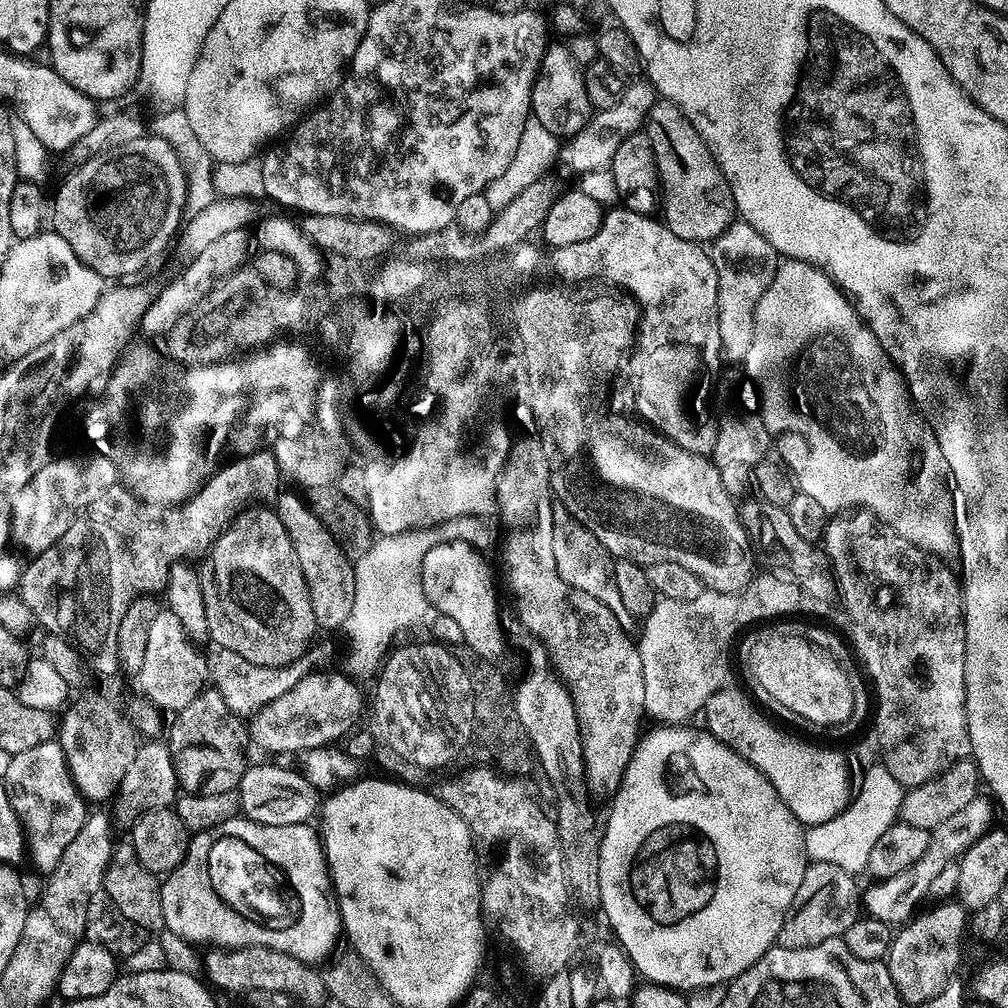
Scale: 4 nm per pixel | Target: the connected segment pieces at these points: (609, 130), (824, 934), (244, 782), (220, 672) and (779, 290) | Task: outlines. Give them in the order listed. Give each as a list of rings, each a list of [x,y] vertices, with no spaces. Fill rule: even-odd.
[[[629,83],[625,87],[618,102],[609,108],[601,108],[593,113],[586,126],[572,137],[569,137],[559,149],[558,160],[572,172],[590,172],[607,169],[614,158],[614,150],[622,146],[624,139],[630,134],[641,131],[645,127],[648,111],[656,105],[658,93],[651,83]]]
[[[830,862],[809,863],[806,874],[802,874],[798,894],[794,894],[794,902],[790,902],[784,913],[776,944],[782,948],[805,948],[843,937],[862,912],[862,896],[858,888],[856,892],[856,880],[853,873],[838,870]]]
[[[256,764],[245,767],[238,789],[238,808],[243,819],[266,826],[290,826],[311,821],[318,808],[318,792],[300,774],[276,764]]]
[[[215,646],[209,647],[209,649],[207,649],[206,655],[211,687],[216,688],[218,694],[222,694],[226,706],[230,706],[232,713],[241,718],[251,717],[270,702],[282,698],[282,694],[294,690],[294,686],[298,686],[298,682],[310,672],[310,668],[307,668],[304,662],[284,665],[281,668],[256,666],[251,662],[246,662],[246,659],[242,658],[242,655],[236,654],[234,650]]]
[[[785,259],[772,275],[771,282],[766,286],[762,298],[758,298],[758,306],[754,314],[754,338],[752,345],[746,353],[746,361],[751,379],[758,385],[758,415],[763,420],[769,432],[779,434],[781,432],[793,432],[801,435],[808,453],[808,469],[798,476],[799,491],[810,494],[822,505],[822,510],[829,514],[840,514],[845,510],[863,510],[872,512],[882,522],[886,522],[894,530],[910,542],[914,542],[922,550],[932,553],[941,558],[955,557],[958,552],[956,543],[956,509],[954,507],[954,492],[950,487],[948,463],[942,458],[942,446],[940,439],[934,434],[924,417],[920,415],[917,407],[908,394],[908,383],[904,375],[896,367],[896,363],[888,357],[884,347],[878,342],[878,338],[870,330],[868,323],[856,313],[856,305],[845,296],[844,292],[824,273],[821,268],[815,268],[805,260]]]

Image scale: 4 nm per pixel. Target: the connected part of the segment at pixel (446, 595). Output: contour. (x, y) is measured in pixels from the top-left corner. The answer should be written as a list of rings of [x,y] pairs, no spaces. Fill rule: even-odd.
[[[443,540],[434,545],[422,558],[422,590],[435,606],[437,613],[455,619],[462,630],[462,638],[475,655],[495,661],[504,648],[504,632],[500,629],[500,606],[492,586],[492,572],[484,561],[481,549],[461,540]]]

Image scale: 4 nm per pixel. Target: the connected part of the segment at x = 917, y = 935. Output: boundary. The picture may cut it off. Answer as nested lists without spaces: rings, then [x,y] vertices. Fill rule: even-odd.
[[[959,902],[933,904],[936,905],[929,912],[921,911],[913,915],[893,935],[886,957],[888,973],[890,978],[894,978],[894,986],[905,1005],[919,1006],[922,1002],[930,1002],[946,991],[951,981],[958,976],[956,971],[960,968],[960,955],[964,952],[964,932],[966,936],[970,913]]]

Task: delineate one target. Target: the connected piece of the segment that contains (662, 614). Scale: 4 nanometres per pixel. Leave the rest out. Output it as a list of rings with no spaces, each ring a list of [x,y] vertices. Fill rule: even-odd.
[[[705,590],[698,598],[694,598],[690,602],[674,602],[673,600],[657,599],[656,605],[652,607],[652,613],[649,616],[643,617],[642,624],[644,630],[638,639],[638,647],[640,650],[640,657],[642,658],[642,678],[646,682],[646,702],[644,703],[644,711],[649,717],[653,716],[656,722],[664,726],[680,726],[688,720],[691,716],[699,717],[704,711],[706,702],[715,692],[720,691],[729,683],[728,680],[728,647],[732,644],[732,635],[738,631],[736,622],[736,611],[740,607],[740,600],[735,595],[730,593],[720,593]]]

